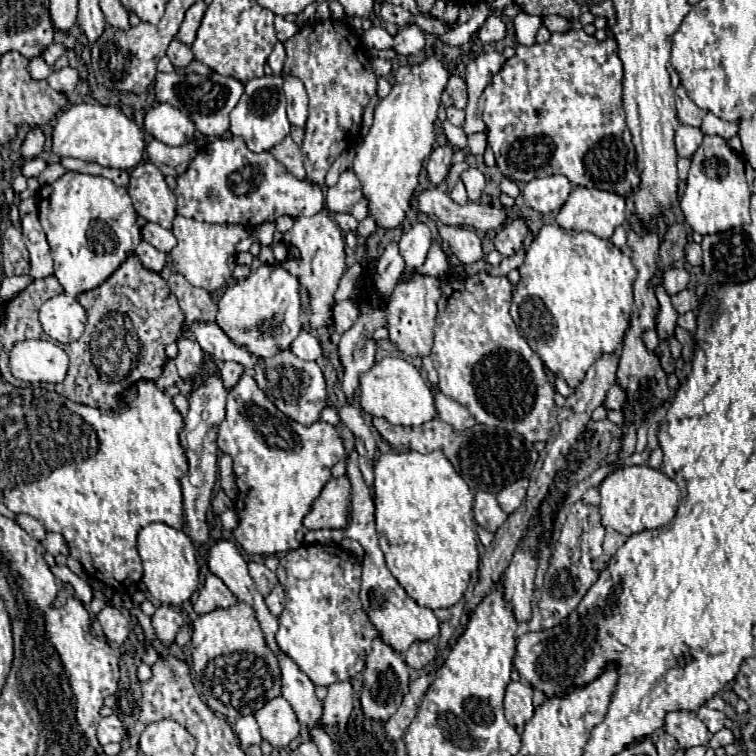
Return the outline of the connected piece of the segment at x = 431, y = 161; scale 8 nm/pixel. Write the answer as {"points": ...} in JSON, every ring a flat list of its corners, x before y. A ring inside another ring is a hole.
{"points":[[450,144,446,146,438,146,430,158,428,158,428,178,434,186,438,186,440,182,444,182,448,170,450,170,450,164,452,164,452,156,454,156,454,148]]}

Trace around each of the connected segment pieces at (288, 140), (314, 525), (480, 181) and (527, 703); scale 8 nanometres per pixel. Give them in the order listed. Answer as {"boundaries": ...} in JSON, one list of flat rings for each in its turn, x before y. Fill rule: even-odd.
{"boundaries":[[[286,136,278,146,274,146,270,150,270,154,298,180,304,180,306,178,306,172,304,172,304,164,302,164,302,150,300,146,292,140,292,136]],[[348,476,332,478,324,486,320,498,314,502,312,512,304,518,304,526,308,530,346,528,350,496,352,496,352,486]],[[466,168,462,172,462,180,466,184,466,190,468,190,468,200,478,200,482,190,484,190,484,176,478,168]],[[518,680,508,684,504,698,504,712,506,712,506,720,516,728,518,734,522,734,524,724,532,718,534,712,532,686,528,682]]]}

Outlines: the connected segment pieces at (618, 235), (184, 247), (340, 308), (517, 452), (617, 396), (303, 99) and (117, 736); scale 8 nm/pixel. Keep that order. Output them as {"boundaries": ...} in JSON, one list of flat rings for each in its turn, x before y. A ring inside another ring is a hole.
{"boundaries":[[[626,224,620,226,620,228,616,228,616,232,614,232,614,244,616,244,624,254,630,254,630,248,628,248,628,244,626,244,626,232,628,232,628,226,626,226]],[[176,216,172,222,172,232,178,244,166,254,166,266,174,274,182,274,192,286,206,288,208,292,218,290,230,278,236,266,236,244,248,238,244,226,230,226,230,224,206,224,192,218]],[[344,300,340,304,334,304,334,308,332,308,334,330,338,334,344,334,348,328,352,328,356,324,358,316,360,316,360,310,352,300]],[[372,418,372,424,394,450,416,452,442,450,444,456,454,466,454,470,466,480,466,484,470,486,472,492,484,490,484,492,498,494,502,488,510,486,512,482,516,482,520,478,528,478,534,470,536,460,538,460,538,452,532,446,528,452,524,438,518,432,506,432,504,428,498,428,498,426,476,424,470,430,458,432,438,418,434,418,426,424,414,426,414,428,392,426,386,418]],[[614,384,614,386,608,390,608,394,606,394,604,408,606,408,606,410,620,410,620,408,624,406,624,402,626,402,624,390,622,390,618,384]],[[284,74,284,94,288,102,288,120,294,126,304,128,306,116,308,116,308,96,304,84,290,74]],[[116,714,106,716,98,722,98,740,102,746,108,742,122,742,124,734,124,726]]]}

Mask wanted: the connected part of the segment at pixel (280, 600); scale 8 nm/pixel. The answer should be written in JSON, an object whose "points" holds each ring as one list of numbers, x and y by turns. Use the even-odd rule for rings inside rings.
{"points":[[278,584,278,586,274,586,274,590,266,596,266,606,270,608,270,612,272,612,274,616,280,616,282,608,284,608,284,602,286,602,286,594,284,594,282,586]]}

